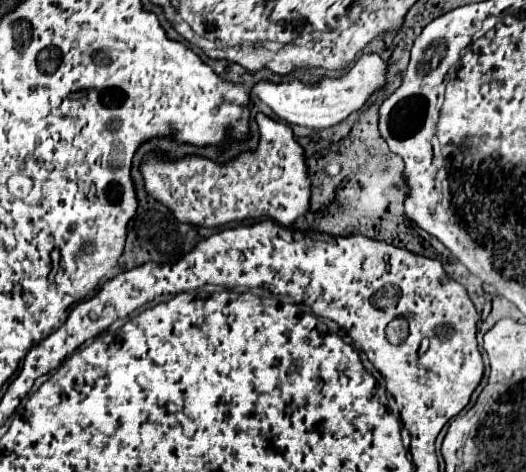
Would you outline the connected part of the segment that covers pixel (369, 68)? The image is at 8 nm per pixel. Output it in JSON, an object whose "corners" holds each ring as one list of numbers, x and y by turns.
{"corners":[[363,55,355,65,345,71,341,77,323,77,317,85,303,85,299,81,291,81,285,85,275,83,257,83,253,95,265,101,281,119,291,125,303,125,311,129,323,129,337,125,349,117,351,111,357,111,365,105,369,95,385,85,387,79,387,61,379,55]]}

